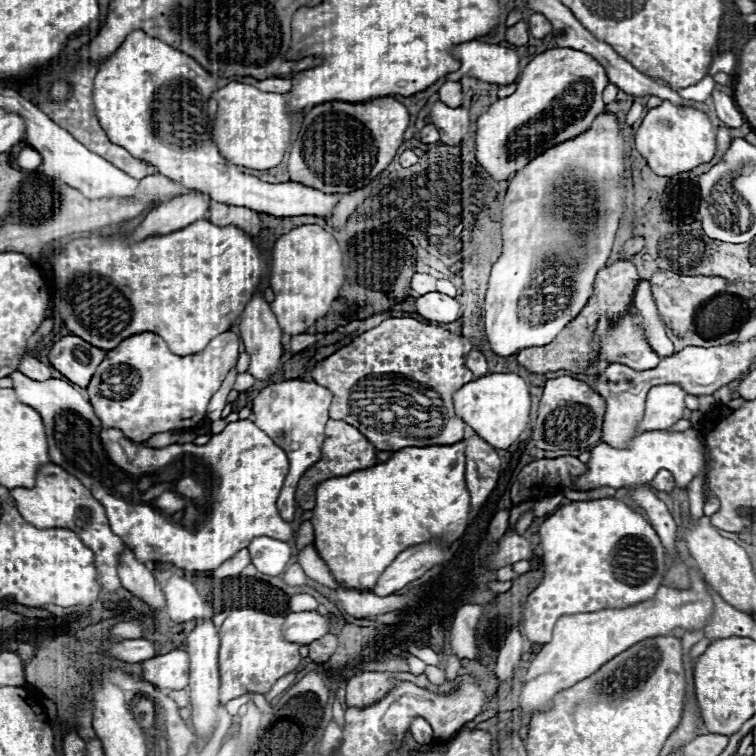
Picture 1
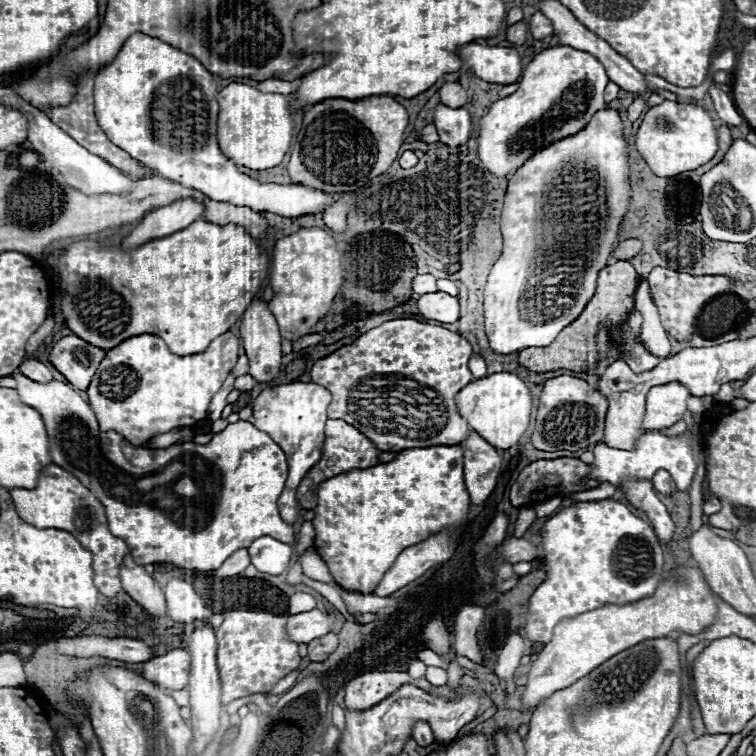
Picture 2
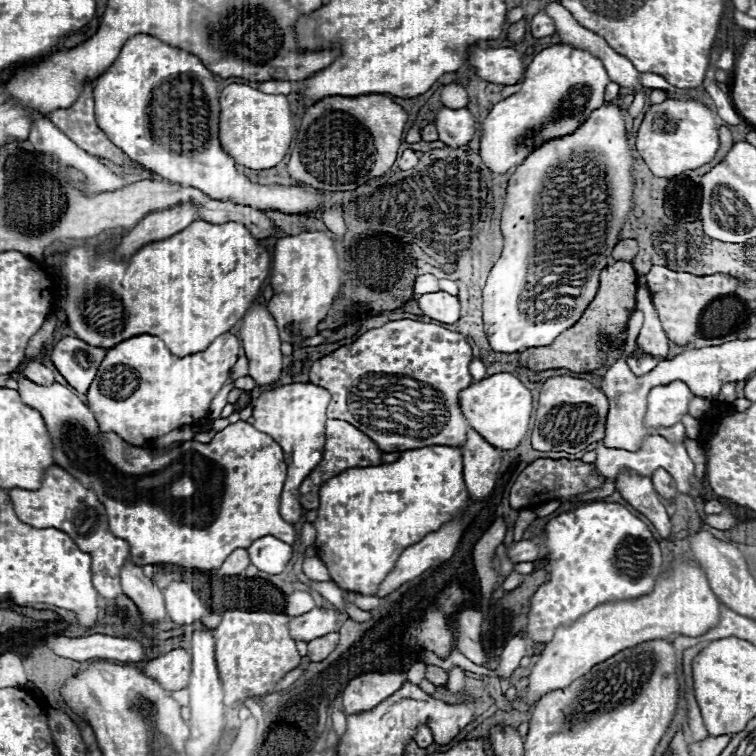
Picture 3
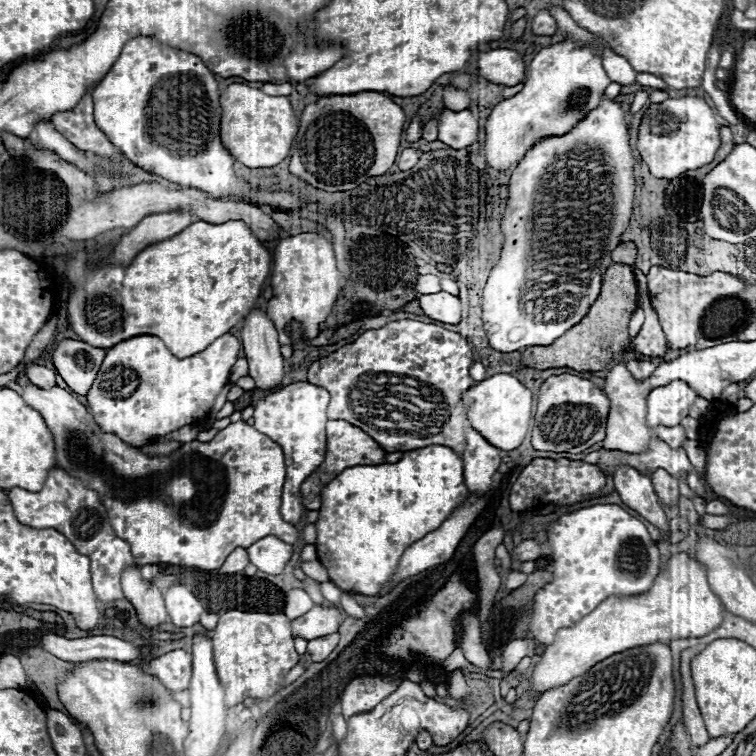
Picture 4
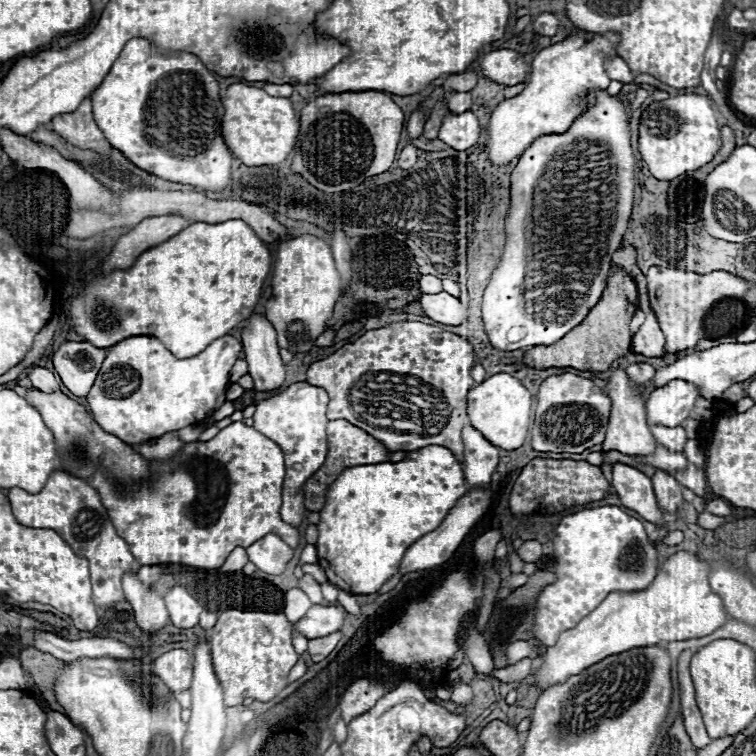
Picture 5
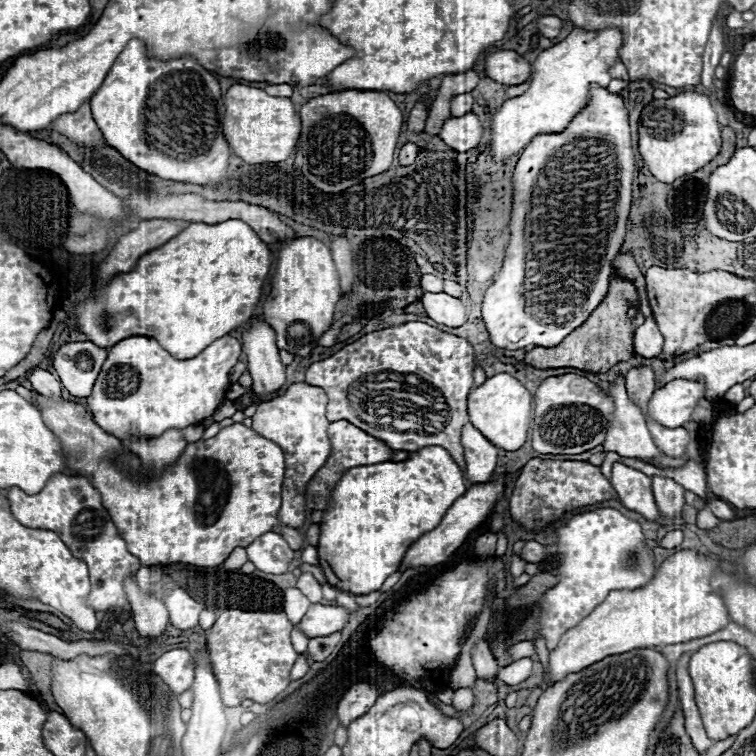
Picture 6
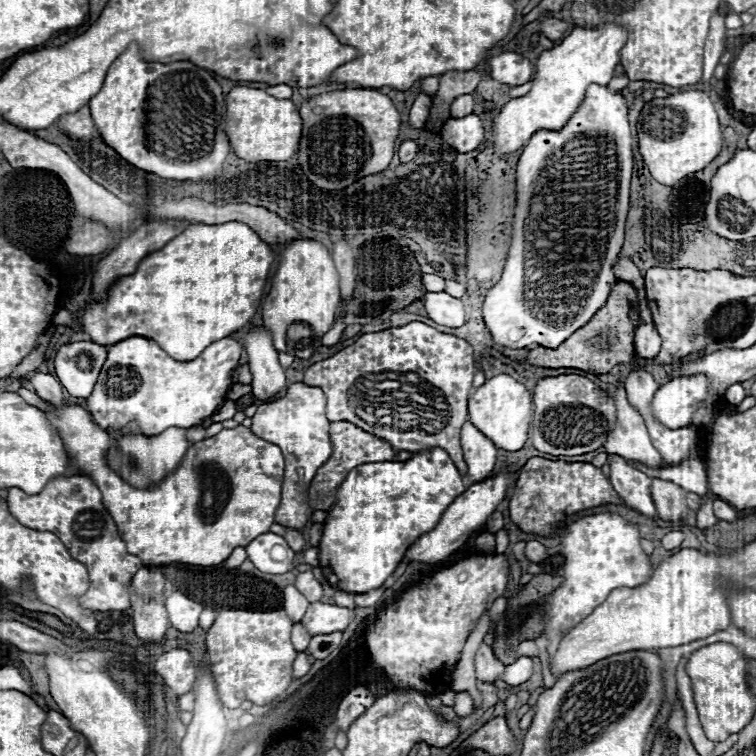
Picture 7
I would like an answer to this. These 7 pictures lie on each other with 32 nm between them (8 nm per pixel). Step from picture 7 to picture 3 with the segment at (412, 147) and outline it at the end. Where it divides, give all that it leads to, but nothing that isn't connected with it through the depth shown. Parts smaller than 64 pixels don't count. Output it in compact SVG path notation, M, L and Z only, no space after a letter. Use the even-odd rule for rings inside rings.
M404 150L402 156L398 158L398 166L400 166L402 170L410 170L410 168L414 168L414 164L418 164L416 152L414 152L414 150Z

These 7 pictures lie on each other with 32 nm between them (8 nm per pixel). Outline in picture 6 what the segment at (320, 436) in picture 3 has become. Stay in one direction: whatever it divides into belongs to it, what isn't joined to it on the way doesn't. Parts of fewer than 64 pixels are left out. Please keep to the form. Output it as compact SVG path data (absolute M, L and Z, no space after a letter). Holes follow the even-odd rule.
M296 382L288 386L284 396L276 396L268 402L260 402L256 414L252 416L252 430L272 440L284 450L286 456L286 474L282 486L282 506L278 510L278 520L286 526L300 528L308 518L306 508L306 486L318 468L330 456L330 440L328 440L328 420L326 420L326 394L318 386L310 386L306 382Z

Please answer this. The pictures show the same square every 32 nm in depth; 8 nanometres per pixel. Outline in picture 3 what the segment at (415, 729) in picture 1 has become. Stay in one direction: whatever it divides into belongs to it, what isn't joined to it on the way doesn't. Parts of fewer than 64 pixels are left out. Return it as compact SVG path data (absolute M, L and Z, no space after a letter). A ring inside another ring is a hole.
M418 726L414 740L416 740L416 744L418 744L420 748L428 748L428 746L432 744L432 734L430 734L430 730L428 730L426 726Z

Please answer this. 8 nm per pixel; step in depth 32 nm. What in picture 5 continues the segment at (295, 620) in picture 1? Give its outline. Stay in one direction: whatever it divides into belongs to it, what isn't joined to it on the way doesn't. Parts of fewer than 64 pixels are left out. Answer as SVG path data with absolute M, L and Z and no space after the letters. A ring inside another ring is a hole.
M314 604L304 618L294 624L294 630L304 634L308 640L334 634L342 628L348 612L342 606L322 606Z

